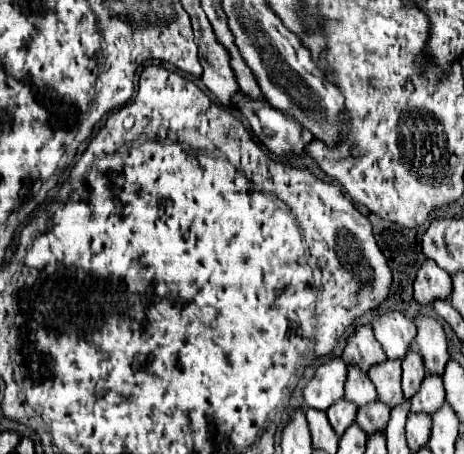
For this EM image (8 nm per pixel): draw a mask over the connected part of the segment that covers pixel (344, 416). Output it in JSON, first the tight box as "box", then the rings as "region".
{"box":[326,399,356,437],"region":[[[340,399],[338,403],[334,403],[328,411],[326,411],[326,415],[328,415],[328,421],[330,421],[330,425],[332,425],[332,429],[336,431],[336,435],[340,437],[350,425],[354,425],[356,423],[356,407],[354,407],[354,403],[350,403],[350,401],[346,401],[346,399]]]}

